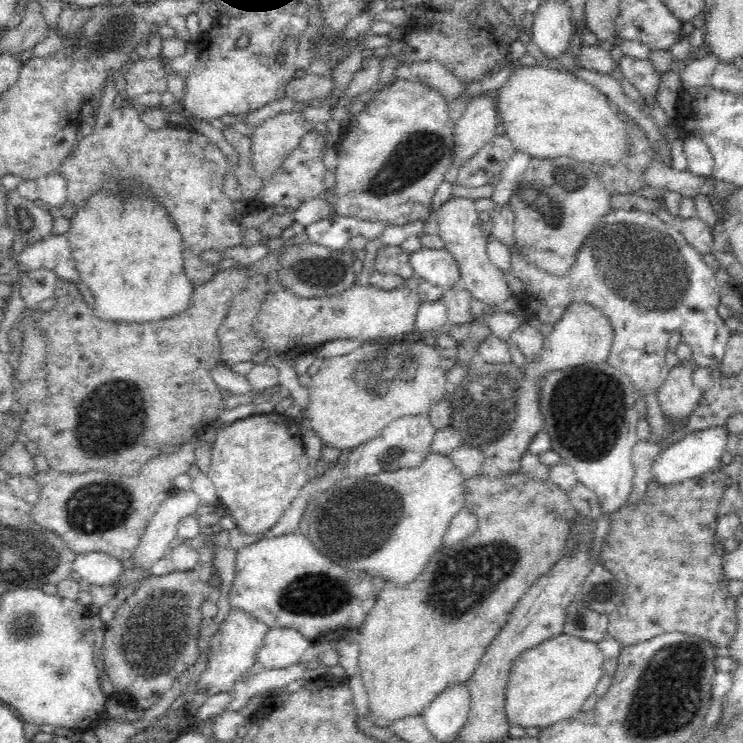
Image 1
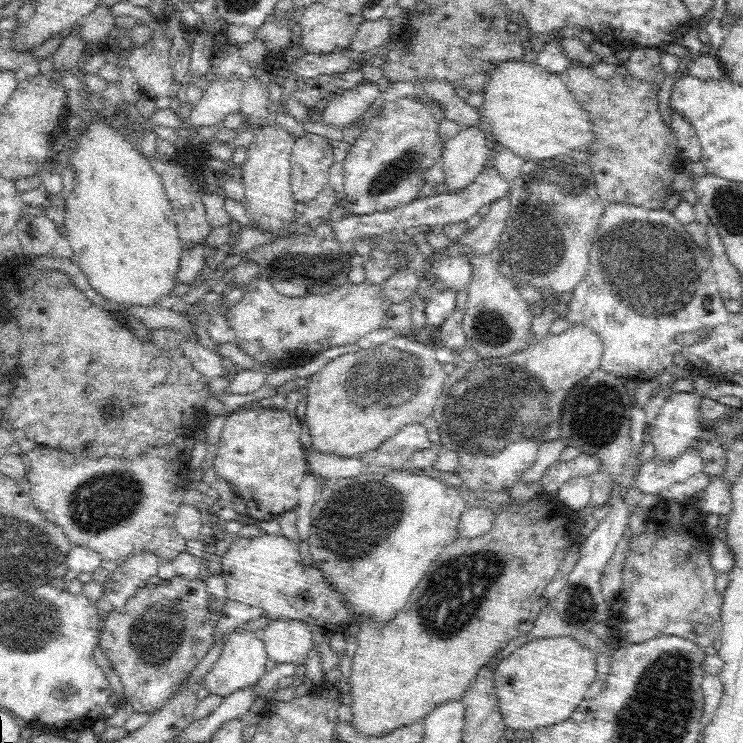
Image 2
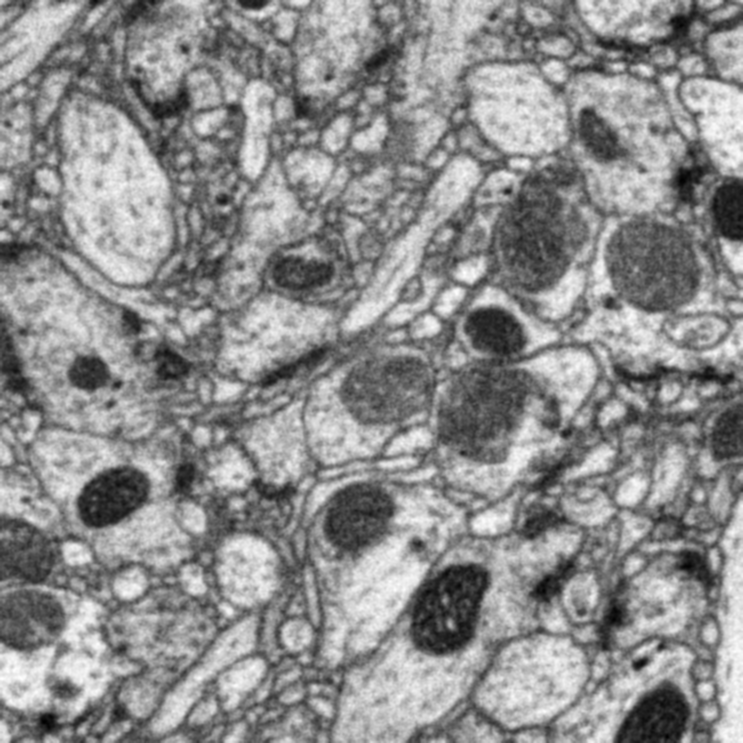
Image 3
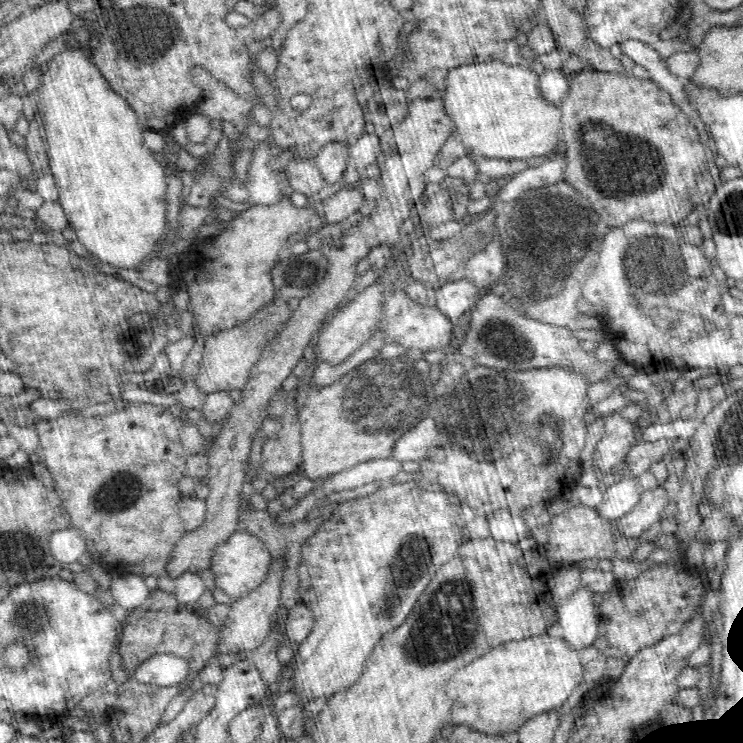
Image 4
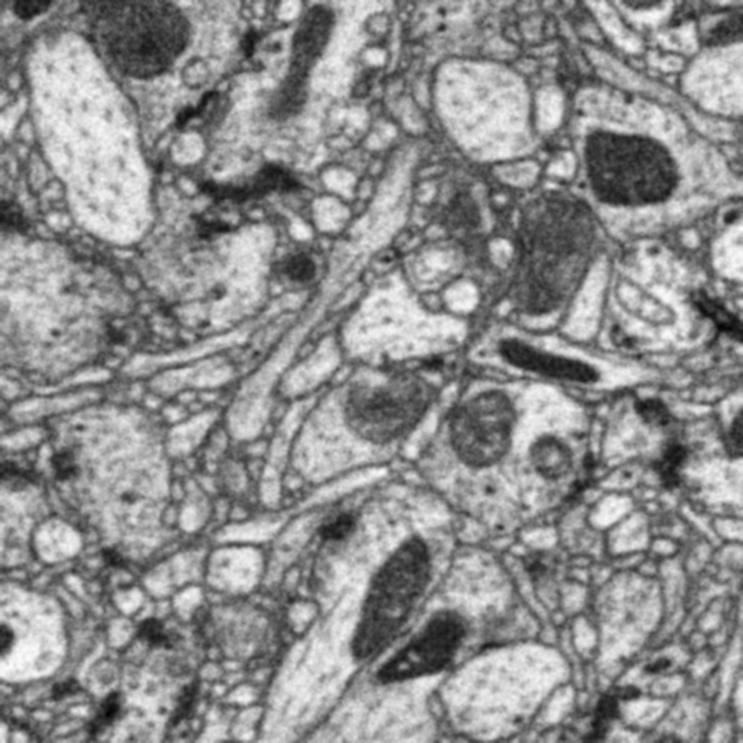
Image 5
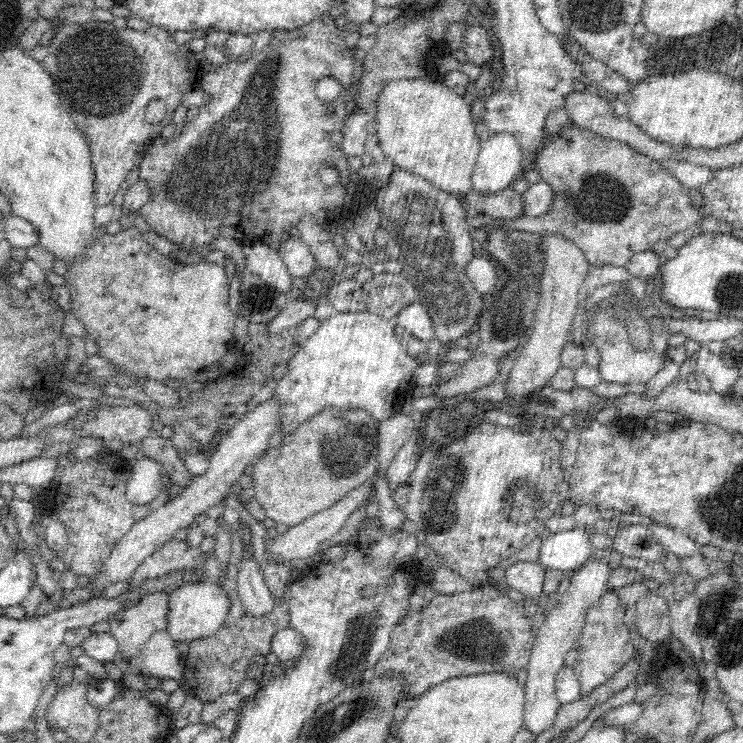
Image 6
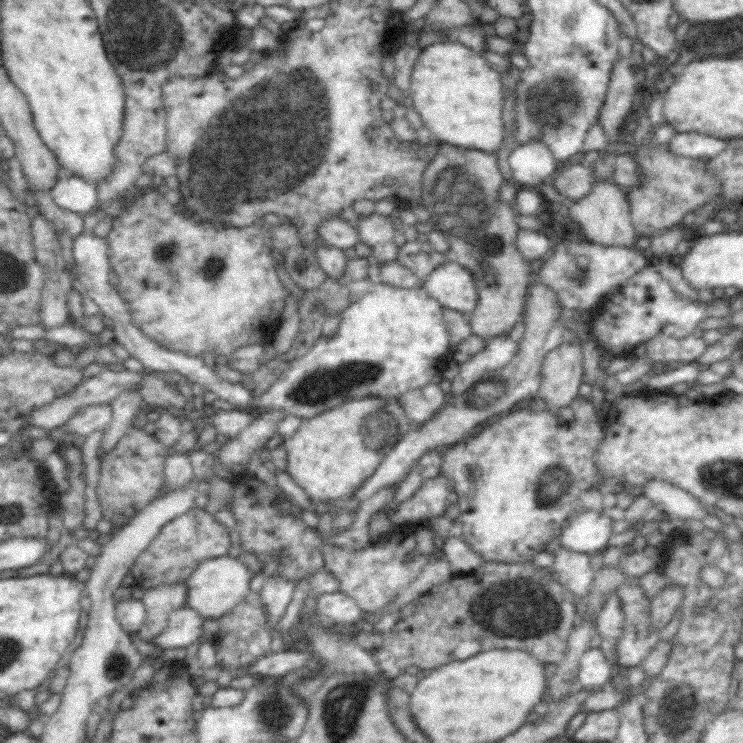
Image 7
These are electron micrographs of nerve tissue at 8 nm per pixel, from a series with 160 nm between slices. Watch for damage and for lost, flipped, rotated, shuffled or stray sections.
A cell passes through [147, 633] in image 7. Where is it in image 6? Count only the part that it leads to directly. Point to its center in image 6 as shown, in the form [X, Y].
[131, 628]

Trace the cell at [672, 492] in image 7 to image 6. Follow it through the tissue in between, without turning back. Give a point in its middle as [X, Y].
[674, 541]

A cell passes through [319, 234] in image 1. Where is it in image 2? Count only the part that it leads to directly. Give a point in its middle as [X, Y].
[432, 211]

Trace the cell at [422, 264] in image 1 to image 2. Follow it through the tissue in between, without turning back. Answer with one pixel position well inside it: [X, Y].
[456, 271]

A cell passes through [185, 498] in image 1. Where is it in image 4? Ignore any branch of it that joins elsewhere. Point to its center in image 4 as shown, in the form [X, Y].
[130, 590]

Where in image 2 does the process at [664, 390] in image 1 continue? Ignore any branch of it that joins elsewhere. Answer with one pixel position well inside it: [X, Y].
[676, 426]

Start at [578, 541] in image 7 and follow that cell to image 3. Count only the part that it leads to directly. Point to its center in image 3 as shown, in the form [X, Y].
[632, 491]

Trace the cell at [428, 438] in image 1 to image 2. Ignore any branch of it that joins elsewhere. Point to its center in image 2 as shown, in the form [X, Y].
[396, 452]

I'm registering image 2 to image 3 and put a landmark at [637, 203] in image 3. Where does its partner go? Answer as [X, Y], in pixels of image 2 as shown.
[637, 203]

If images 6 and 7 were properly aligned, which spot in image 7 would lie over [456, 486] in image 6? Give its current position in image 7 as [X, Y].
[489, 457]

